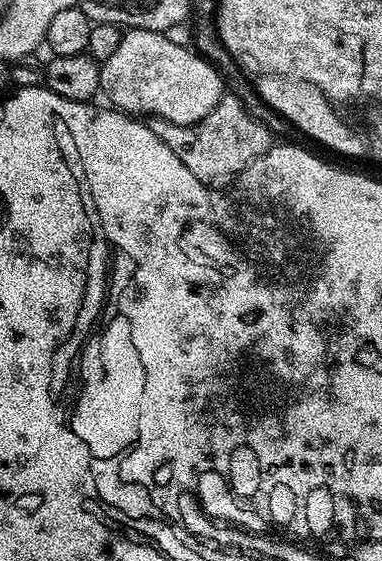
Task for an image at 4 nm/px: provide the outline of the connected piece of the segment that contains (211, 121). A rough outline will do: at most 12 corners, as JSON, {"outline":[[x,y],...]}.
{"outline":[[229,91],[194,125],[152,135],[204,183],[237,178],[272,144]]}

